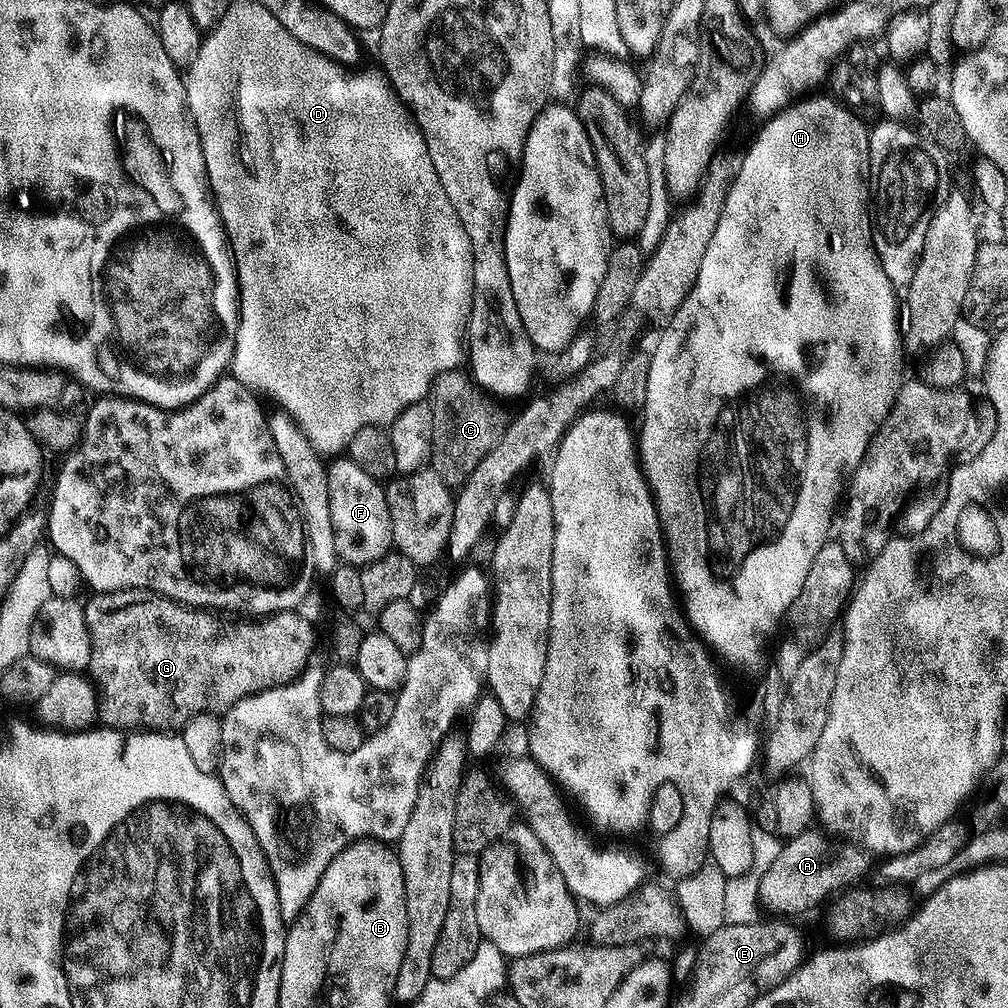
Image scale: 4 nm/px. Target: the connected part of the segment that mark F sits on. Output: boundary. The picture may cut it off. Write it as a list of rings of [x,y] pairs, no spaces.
[[[347,458],[333,459],[327,469],[330,522],[334,526],[337,557],[343,563],[363,566],[388,555],[393,543],[385,485],[370,478],[370,474],[363,472],[359,466],[354,466],[354,462]]]

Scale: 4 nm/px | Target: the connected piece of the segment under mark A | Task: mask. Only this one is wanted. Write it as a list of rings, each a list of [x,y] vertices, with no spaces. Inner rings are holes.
[[[816,830],[785,839],[780,845],[777,858],[761,876],[757,890],[759,907],[765,913],[773,912],[776,918],[800,916],[818,907],[831,892],[836,894],[855,885],[859,881],[856,879],[864,872],[864,859],[865,853],[856,845],[833,842],[827,835]]]

